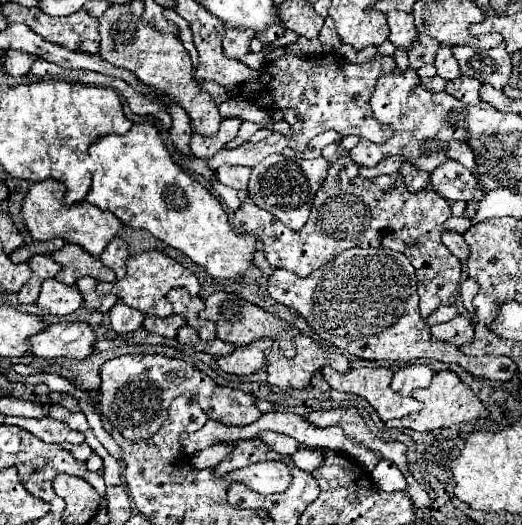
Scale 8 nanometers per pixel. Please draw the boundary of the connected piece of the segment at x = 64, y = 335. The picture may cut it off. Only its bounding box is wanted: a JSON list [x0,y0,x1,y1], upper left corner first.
[31,322,95,360]

